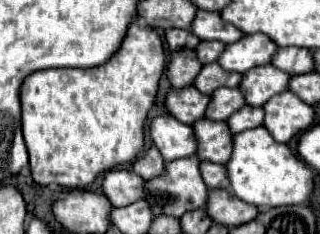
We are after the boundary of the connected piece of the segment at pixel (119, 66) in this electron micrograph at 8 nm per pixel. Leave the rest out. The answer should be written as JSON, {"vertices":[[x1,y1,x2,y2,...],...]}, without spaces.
{"vertices":[[133,23,123,45,105,65,93,69,45,69,23,81,23,137,29,151,31,173,39,185,57,183,67,189,87,189,101,173,123,163,133,163,143,153,147,113,155,105,159,79,167,65,163,45,163,39,155,29]]}

